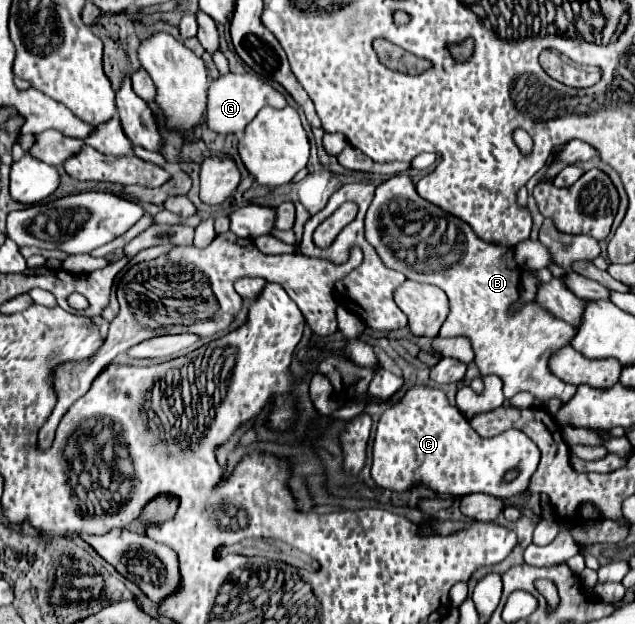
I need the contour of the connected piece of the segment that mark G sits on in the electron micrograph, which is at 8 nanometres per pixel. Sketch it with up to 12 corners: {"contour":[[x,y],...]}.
{"contour":[[252,71],[208,88],[206,124],[240,134],[264,106],[286,100]]}

